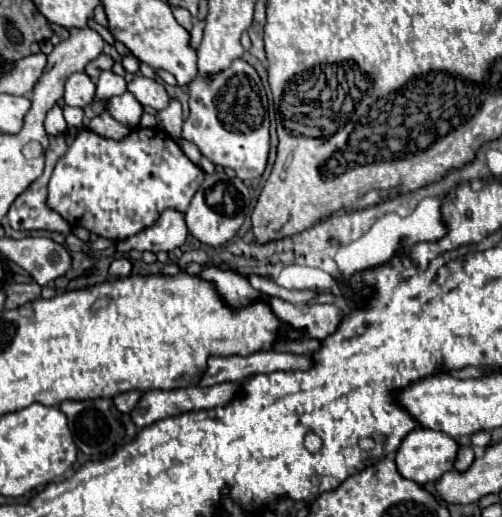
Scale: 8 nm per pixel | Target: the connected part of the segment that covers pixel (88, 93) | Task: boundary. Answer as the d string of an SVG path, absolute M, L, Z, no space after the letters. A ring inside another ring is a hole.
M76 72L68 78L66 82L66 92L64 92L64 102L68 106L80 106L84 108L94 100L96 94L96 84L86 72Z

